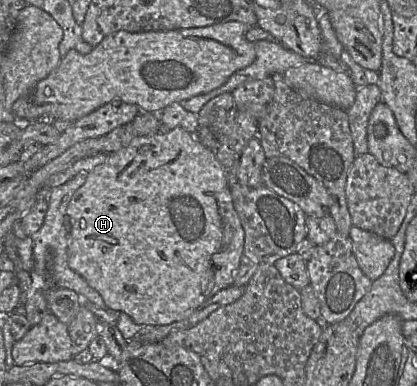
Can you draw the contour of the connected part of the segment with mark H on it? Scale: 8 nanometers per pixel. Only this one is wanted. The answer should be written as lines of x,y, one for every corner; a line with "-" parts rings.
182,127
161,129
159,133
140,136
129,145
110,153
108,158
89,172
85,183
72,196
67,210
71,220
68,261
78,273
103,298
108,309
126,313
136,324
169,325
189,317
206,300
218,291
233,285
244,250
244,230
234,208
231,190
215,154
206,148
194,134

